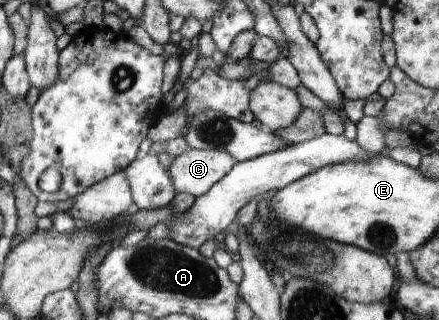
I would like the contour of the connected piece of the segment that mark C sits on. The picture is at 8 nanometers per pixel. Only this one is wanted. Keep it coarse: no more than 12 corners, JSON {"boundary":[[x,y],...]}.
{"boundary":[[191,149],[168,169],[176,192],[204,195],[237,164]]}

